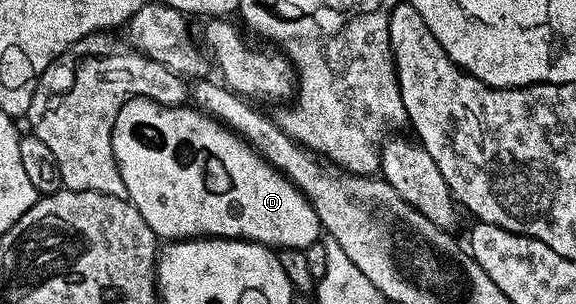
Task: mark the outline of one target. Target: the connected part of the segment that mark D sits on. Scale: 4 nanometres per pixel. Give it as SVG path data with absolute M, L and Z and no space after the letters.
M130 97L123 103L119 115L113 124L113 154L117 160L119 171L123 175L123 183L129 192L128 200L147 219L151 231L157 234L158 238L168 239L170 242L187 241L190 239L224 239L227 241L254 241L260 245L268 245L274 250L295 248L305 250L309 244L315 244L322 236L323 228L320 217L316 214L315 207L308 201L299 186L289 181L275 166L269 164L262 158L248 141L242 139L228 126L222 124L216 117L202 112L196 107L185 109L184 104L161 105L152 101L150 97Z

